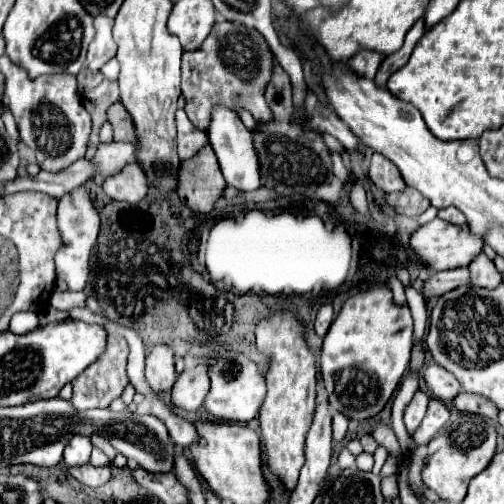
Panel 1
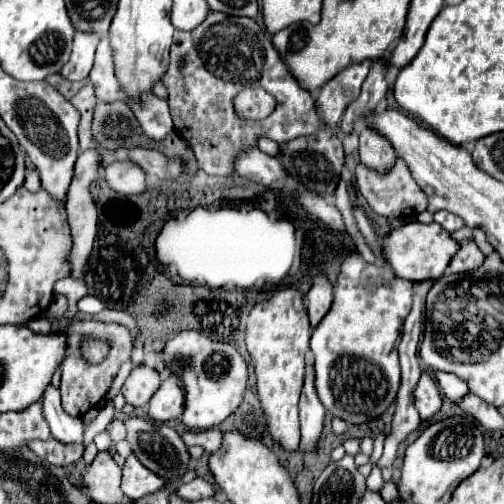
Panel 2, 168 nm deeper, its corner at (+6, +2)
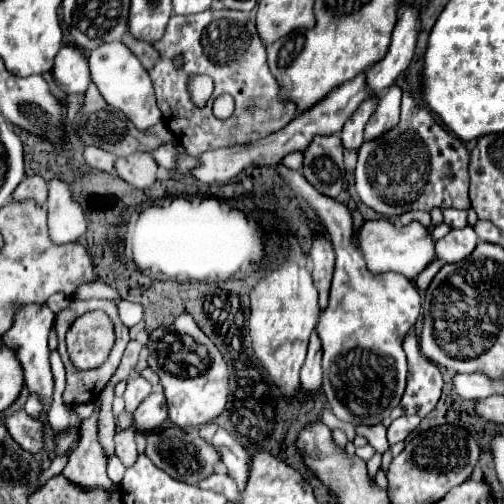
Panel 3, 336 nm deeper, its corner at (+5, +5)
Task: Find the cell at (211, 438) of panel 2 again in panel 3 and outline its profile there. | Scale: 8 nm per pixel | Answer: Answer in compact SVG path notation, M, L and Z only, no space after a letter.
M223 428L215 432L211 442L217 448L221 462L227 466L229 476L237 482L237 488L243 490L243 482L247 482L247 464L249 464L247 450Z

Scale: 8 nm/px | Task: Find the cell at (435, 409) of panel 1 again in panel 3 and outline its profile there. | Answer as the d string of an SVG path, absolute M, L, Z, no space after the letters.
M413 328L405 336L403 350L407 354L407 364L409 364L405 396L401 398L399 406L391 412L391 416L387 416L381 422L383 426L389 426L393 416L403 416L403 414L419 414L421 418L425 418L435 408L435 404L441 396L441 388L443 388L441 372L433 362L429 362L419 352Z

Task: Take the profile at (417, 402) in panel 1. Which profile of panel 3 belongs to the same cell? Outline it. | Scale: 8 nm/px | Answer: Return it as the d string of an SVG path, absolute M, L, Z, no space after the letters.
M401 416L397 420L391 422L389 430L387 430L387 438L389 438L389 444L397 444L397 442L403 442L417 426L419 426L421 418L419 416Z

